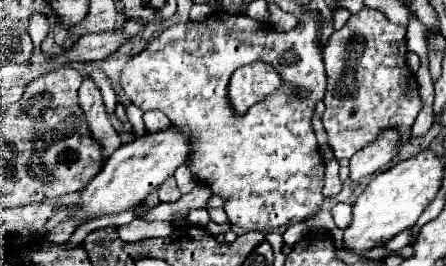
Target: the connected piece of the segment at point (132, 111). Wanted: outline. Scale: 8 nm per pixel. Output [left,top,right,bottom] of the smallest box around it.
[117,98,147,136]

